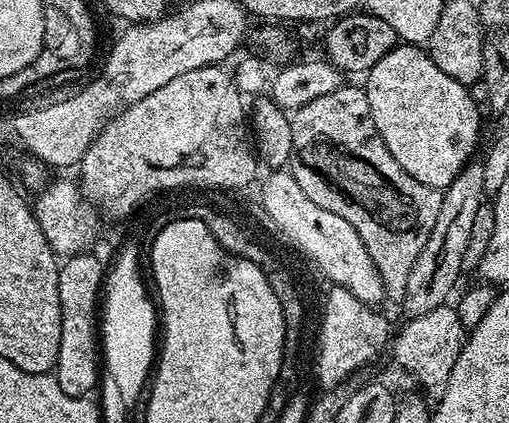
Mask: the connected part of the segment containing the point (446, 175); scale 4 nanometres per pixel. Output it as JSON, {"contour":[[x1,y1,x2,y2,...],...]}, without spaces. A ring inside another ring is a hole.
{"contour":[[403,42,397,43,396,47,390,50,390,54,386,54,386,58,382,58,382,62,378,62,366,73,366,80,368,80,366,91,370,102,370,114,374,114,374,126,378,126,378,134,382,134,382,142,386,142,386,150,390,150,390,154,394,154,394,158,398,158,398,166,402,166,402,170,406,170,406,174,418,178,418,182,426,182,426,186,441,190,448,188,454,182,454,178,463,170,465,164,475,157,472,155,475,154,476,143,480,140,482,108,481,105,471,100,469,89,465,85,459,84,454,78,450,78,450,74,442,74,442,70,438,70,438,66,434,66,434,62,423,47]]}

